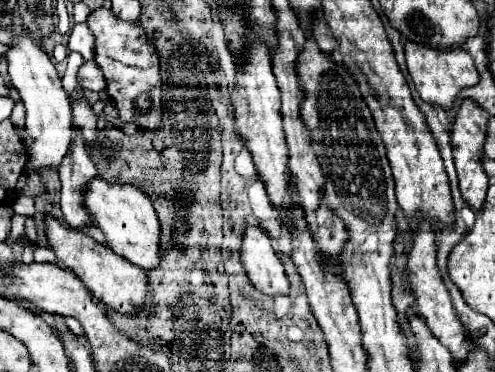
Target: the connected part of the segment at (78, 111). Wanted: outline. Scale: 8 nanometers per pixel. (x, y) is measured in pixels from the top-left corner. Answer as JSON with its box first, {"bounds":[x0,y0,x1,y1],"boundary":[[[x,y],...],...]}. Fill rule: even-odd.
{"bounds":[73,93,97,143],"boundary":[[[81,93],[77,95],[77,101],[73,101],[73,123],[79,125],[83,129],[85,141],[97,143],[97,133],[95,133],[95,123],[97,123],[97,115],[89,109],[89,105],[83,101]]]}

